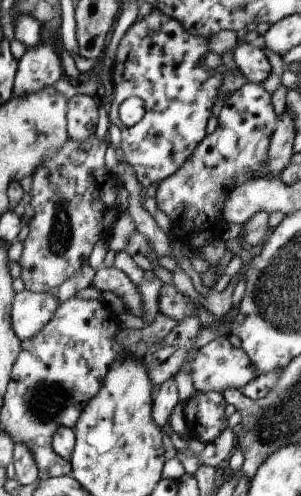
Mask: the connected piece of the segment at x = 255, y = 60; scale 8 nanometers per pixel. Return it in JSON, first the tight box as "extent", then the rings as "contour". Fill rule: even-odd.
{"extent":[233,43,270,84],"contour":[[[244,43],[234,52],[233,60],[240,71],[250,83],[262,84],[270,76],[270,62],[266,54],[254,43]]]}

